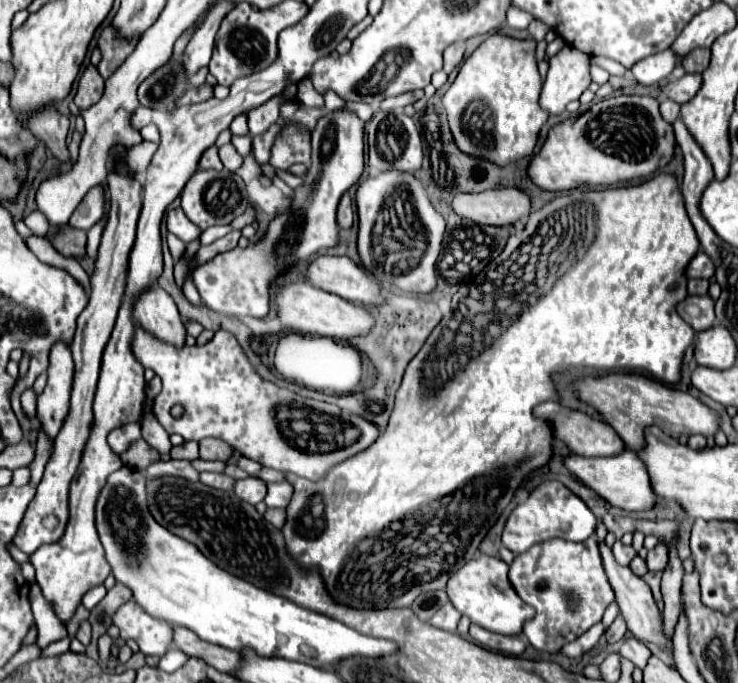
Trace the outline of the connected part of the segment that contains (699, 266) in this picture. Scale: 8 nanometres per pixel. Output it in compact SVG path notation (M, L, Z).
M699 250L685 268L687 278L713 278L713 274L715 274L715 266L703 250Z

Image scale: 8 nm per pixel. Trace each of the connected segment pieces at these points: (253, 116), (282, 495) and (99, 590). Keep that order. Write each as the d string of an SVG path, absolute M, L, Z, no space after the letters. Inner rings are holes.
M279 94L279 96L275 96L275 98L271 98L269 102L265 102L263 106L251 110L251 112L247 114L249 134L251 134L251 136L257 136L259 132L265 132L265 130L279 118L279 110L281 110L281 106L283 106L285 102L289 102L289 100L287 100L283 94Z
M269 482L265 504L269 508L285 508L291 500L291 494L293 494L293 486L289 482Z
M95 586L95 588L91 588L91 590L83 596L83 606L85 606L87 610L91 610L105 594L107 594L107 588L105 588L105 586Z

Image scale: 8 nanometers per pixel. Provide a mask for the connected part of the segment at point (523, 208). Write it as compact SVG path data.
M519 188L459 194L453 198L451 206L459 216L491 226L509 226L531 214L531 198Z

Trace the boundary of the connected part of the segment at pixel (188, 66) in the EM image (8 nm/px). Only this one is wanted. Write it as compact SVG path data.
M219 4L219 8L215 8L215 12L211 12L211 16L207 18L207 24L203 24L203 28L199 28L191 42L185 48L183 54L183 70L187 74L187 80L199 70L205 68L211 60L211 50L213 50L213 40L215 40L215 32L219 28L219 20L223 20L223 16L233 8L233 4Z

